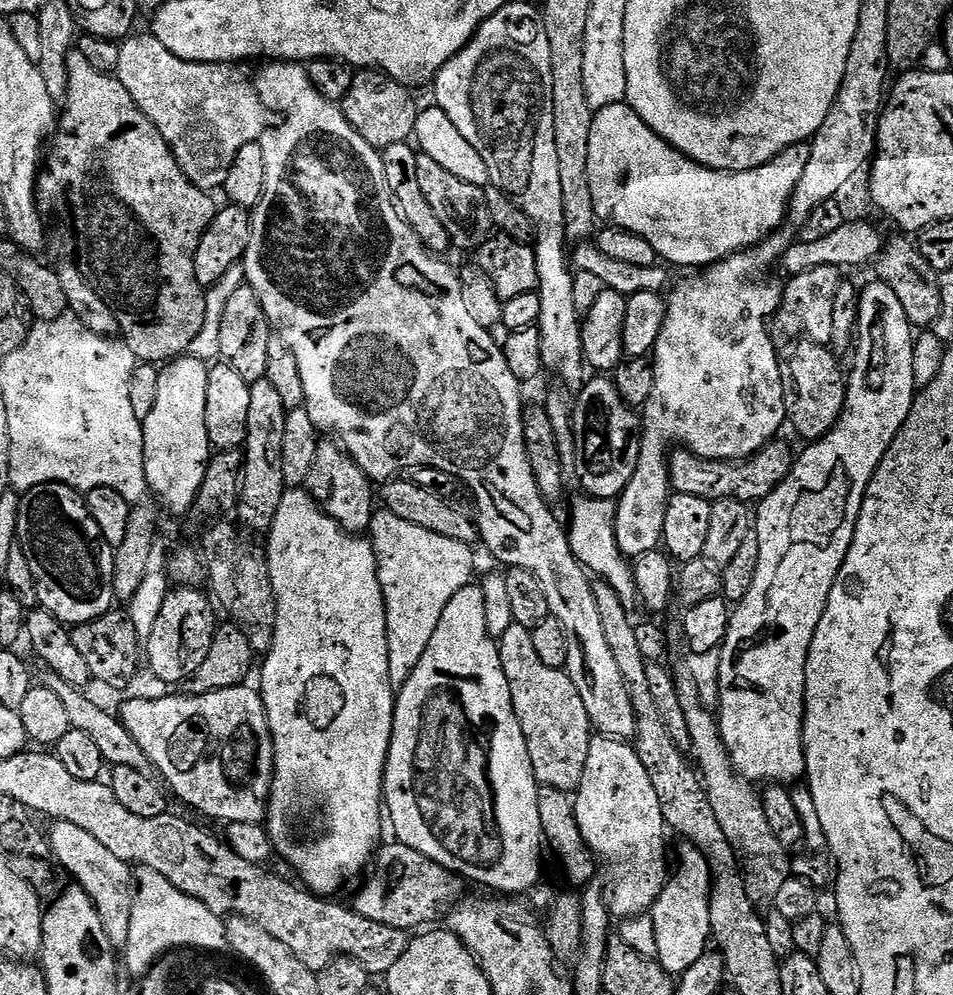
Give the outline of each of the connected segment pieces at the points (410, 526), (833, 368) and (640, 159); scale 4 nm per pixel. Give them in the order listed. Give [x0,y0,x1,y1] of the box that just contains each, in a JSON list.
[[370,510,473,690],[780,342,848,442],[588,102,811,270]]

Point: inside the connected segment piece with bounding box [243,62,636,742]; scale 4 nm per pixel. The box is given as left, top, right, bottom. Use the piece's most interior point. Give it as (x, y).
(391, 360)

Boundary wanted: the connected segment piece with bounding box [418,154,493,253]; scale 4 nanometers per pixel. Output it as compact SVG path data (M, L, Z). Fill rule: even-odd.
M423 154L418 155L418 182L422 186L422 194L426 194L426 202L430 202L434 214L438 214L438 222L446 226L451 247L471 253L488 239L493 223L492 216L488 213L484 188L462 182L462 178L450 174L450 170L438 166L434 158Z

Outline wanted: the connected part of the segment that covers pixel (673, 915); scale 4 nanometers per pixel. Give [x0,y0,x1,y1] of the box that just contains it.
[650,843,712,974]

